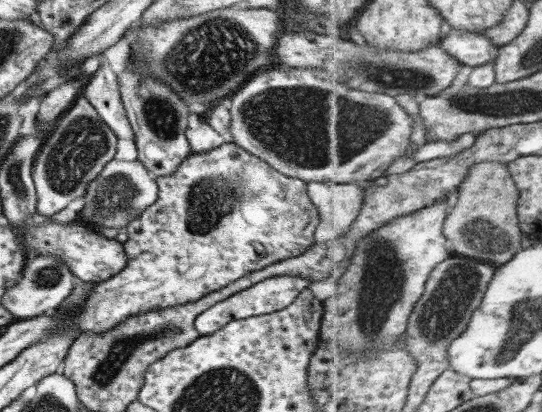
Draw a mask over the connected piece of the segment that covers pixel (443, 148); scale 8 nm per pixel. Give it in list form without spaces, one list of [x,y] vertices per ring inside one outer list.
[[[468,132],[452,142],[436,141],[428,142],[423,146],[417,146],[414,152],[414,160],[419,163],[440,158],[454,158],[460,153],[472,148],[480,132]]]

